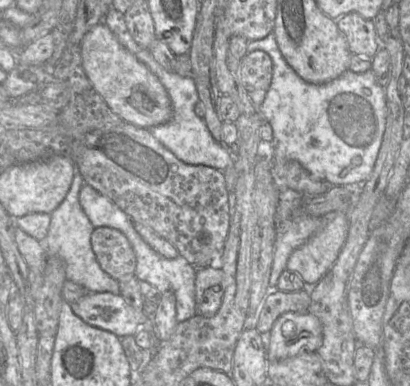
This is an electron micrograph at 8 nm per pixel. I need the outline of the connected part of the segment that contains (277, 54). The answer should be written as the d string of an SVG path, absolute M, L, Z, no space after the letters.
M274 32L269 33L263 39L253 40L249 42L246 50L247 53L252 52L254 50L265 51L270 56L273 64L272 80L270 83L270 87L266 92L265 99L261 104L260 114L262 115L263 119L267 119L272 128L274 162L286 162L288 160L296 160L302 165L302 167L305 170L309 172L309 174L312 177L320 181L327 182L332 186L364 184L372 174L373 168L375 166L385 132L386 117L387 117L385 88L379 84L378 79L374 74L373 70L370 69L363 73L355 73L350 69L348 69L334 80L331 80L323 84L312 84L303 80L284 59L277 45Z

